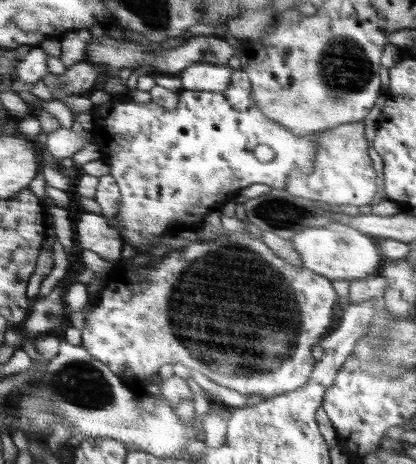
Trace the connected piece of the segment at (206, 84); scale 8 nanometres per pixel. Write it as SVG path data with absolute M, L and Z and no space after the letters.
M195 63L193 66L186 68L178 77L182 81L181 90L197 90L212 92L224 92L227 86L230 86L232 81L233 70L228 64L208 64L208 63Z

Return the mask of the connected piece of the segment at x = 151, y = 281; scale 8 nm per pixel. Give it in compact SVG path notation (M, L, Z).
M225 232L215 239L201 239L181 249L170 251L160 261L149 262L145 267L128 267L120 259L106 276L106 287L102 290L99 300L87 312L86 325L81 330L81 345L87 349L88 354L110 367L126 385L130 385L135 390L140 390L147 378L157 379L160 366L180 363L189 370L198 370L204 376L210 376L210 380L214 380L230 390L236 390L236 392L246 395L256 394L260 398L268 399L268 396L291 393L293 390L302 389L307 385L311 378L312 368L315 368L314 362L316 362L312 358L310 348L323 340L324 334L328 334L332 322L334 322L334 306L338 300L337 292L334 292L334 289L333 281L304 266L296 267L280 258L260 237L253 236L249 232Z

